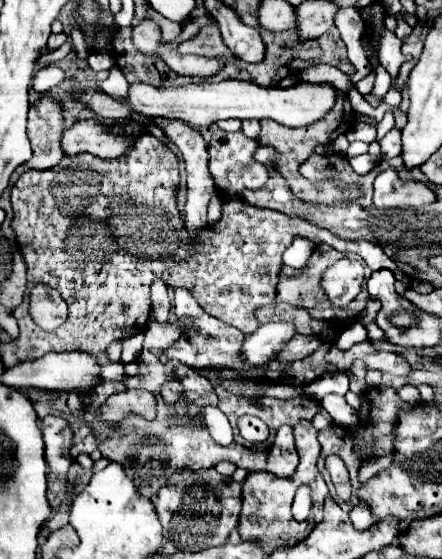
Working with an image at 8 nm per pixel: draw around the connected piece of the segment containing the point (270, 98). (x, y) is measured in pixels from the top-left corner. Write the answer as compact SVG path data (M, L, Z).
M225 80L219 84L199 82L199 84L187 84L181 88L155 88L149 84L129 84L127 100L115 100L103 90L93 88L79 88L71 86L69 94L75 102L85 104L89 110L93 110L103 120L123 120L131 118L131 114L141 114L145 118L173 118L181 122L189 122L191 126L211 126L219 120L227 118L239 118L239 120L263 120L271 118L285 126L307 126L319 118L323 118L331 106L335 104L337 92L329 84L309 84L299 82L291 88L263 88L255 82L243 82L243 80Z

